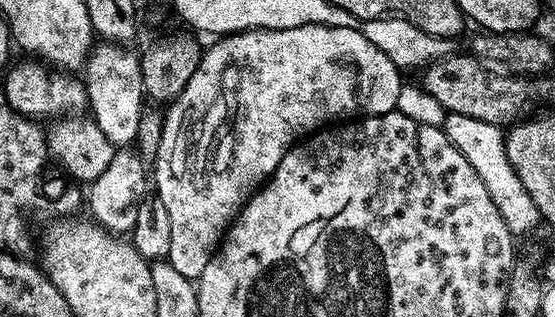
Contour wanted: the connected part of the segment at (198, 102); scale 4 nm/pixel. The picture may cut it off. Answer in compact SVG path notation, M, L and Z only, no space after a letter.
M305 24L299 28L256 28L248 32L227 35L225 38L219 39L222 40L219 44L214 44L210 49L206 48L201 53L198 69L192 74L186 88L169 105L170 113L166 118L164 117L162 124L161 155L152 165L152 180L153 183L154 180L158 183L156 200L157 203L164 206L164 210L168 210L168 223L172 225L172 246L168 259L177 273L184 274L184 278L196 282L200 278L200 274L204 274L204 266L208 266L208 262L214 257L218 245L222 243L222 237L229 232L234 217L241 212L250 197L270 179L276 166L284 158L286 149L291 147L295 141L329 125L337 116L346 116L342 118L354 118L359 114L363 117L383 116L399 107L398 99L402 96L402 78L398 74L400 72L399 65L394 63L387 52L378 49L359 29L357 32L356 28L354 26L329 28L323 24Z

